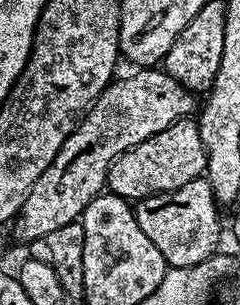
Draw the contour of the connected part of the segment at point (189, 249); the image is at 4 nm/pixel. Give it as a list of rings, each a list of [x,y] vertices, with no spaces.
[[[203,177],[188,181],[188,185],[180,185],[180,189],[137,200],[134,216],[152,245],[164,253],[167,264],[182,267],[194,266],[219,250],[218,238],[222,231],[224,235],[224,219],[222,223],[218,210],[218,198],[212,193],[212,185]]]

